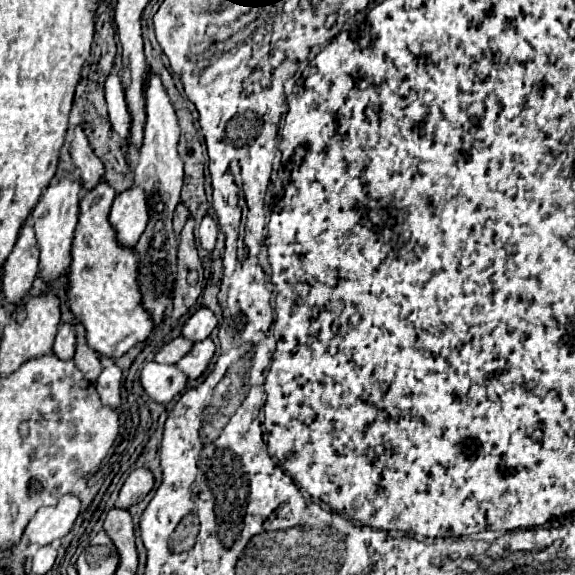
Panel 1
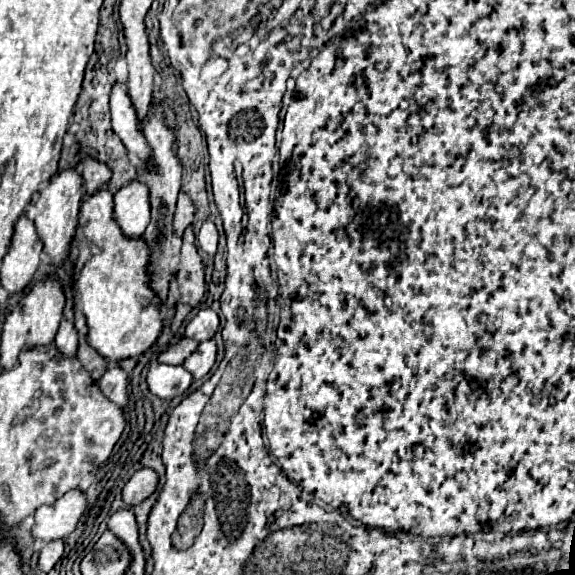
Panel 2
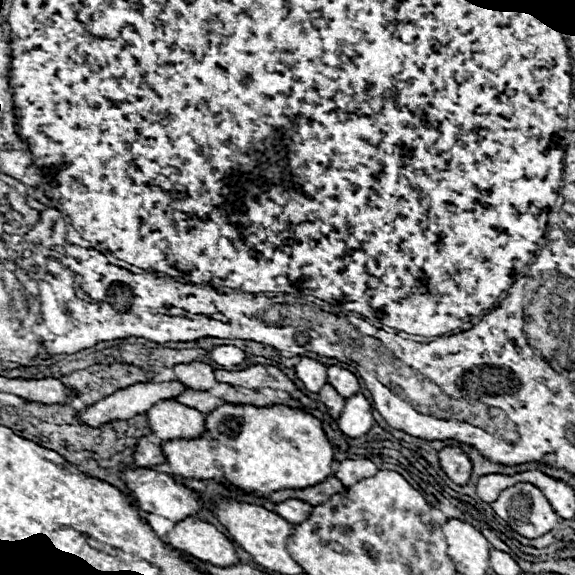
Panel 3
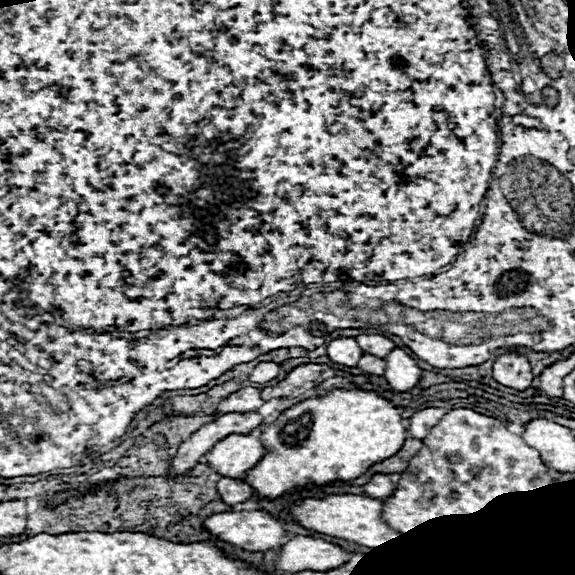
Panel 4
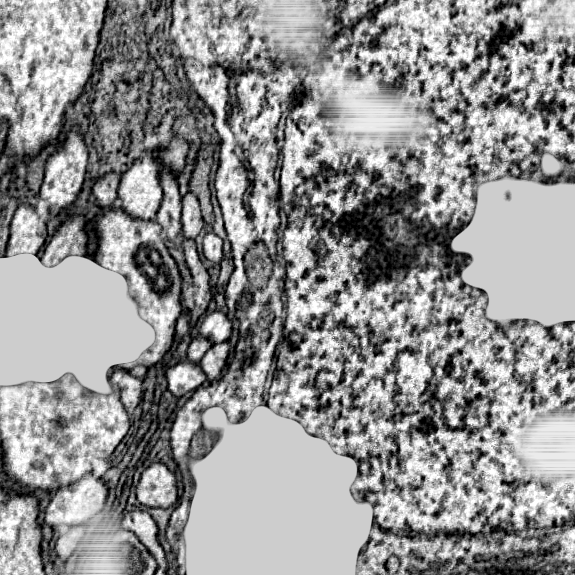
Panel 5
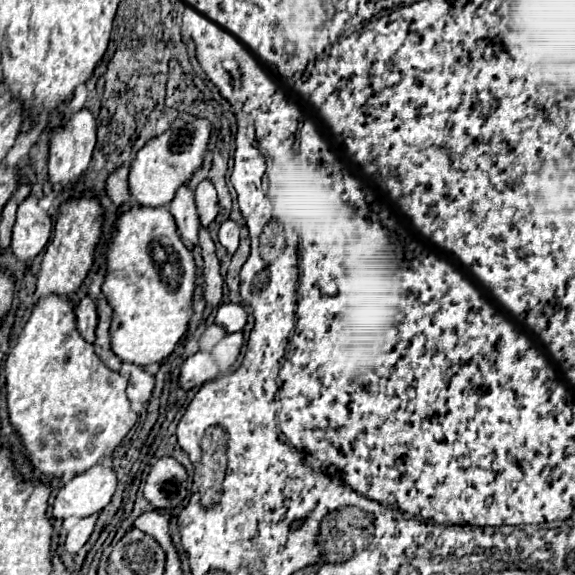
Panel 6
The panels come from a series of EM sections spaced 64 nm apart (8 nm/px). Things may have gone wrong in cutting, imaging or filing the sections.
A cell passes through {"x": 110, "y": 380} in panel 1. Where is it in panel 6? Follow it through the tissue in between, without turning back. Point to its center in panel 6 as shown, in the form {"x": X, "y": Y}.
{"x": 140, "y": 385}

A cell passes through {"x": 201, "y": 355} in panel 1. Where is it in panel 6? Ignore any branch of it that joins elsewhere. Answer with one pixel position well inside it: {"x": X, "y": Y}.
{"x": 225, "y": 352}

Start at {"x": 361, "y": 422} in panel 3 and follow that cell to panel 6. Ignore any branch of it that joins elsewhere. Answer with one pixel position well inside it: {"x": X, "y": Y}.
{"x": 200, "y": 369}

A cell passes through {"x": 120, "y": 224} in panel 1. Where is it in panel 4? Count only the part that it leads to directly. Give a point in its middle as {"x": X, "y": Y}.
{"x": 234, "y": 455}

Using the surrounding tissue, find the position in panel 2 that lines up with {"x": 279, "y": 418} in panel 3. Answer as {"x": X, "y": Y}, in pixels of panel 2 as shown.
{"x": 158, "y": 303}

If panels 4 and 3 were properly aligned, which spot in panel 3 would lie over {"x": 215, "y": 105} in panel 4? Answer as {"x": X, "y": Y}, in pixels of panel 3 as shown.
{"x": 298, "y": 92}

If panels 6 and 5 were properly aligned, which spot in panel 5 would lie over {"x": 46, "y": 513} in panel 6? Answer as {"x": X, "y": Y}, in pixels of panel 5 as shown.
{"x": 43, "y": 516}

